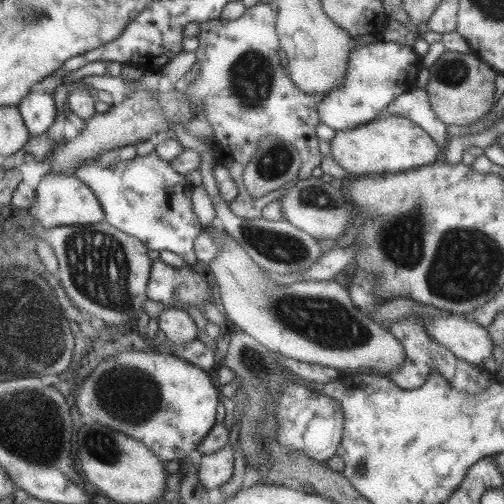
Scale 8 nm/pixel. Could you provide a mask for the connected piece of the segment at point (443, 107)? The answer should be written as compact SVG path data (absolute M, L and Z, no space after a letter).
M444 51L429 68L430 78L425 90L432 110L448 126L464 126L487 115L494 104L496 75L498 71L485 63L476 54Z

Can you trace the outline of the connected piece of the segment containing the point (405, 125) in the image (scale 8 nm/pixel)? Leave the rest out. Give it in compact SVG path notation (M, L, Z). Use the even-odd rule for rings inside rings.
M385 116L372 119L366 124L355 126L343 131L335 131L335 136L329 141L331 155L334 160L348 172L351 177L382 173L404 172L410 168L432 164L443 157L444 148L438 146L434 139L412 120L402 116Z

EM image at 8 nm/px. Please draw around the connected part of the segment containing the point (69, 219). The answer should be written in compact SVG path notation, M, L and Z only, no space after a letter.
M73 172L45 174L35 187L35 193L35 201L28 208L29 214L34 216L34 220L38 220L39 226L44 229L73 224L94 224L105 220L102 205L92 189Z

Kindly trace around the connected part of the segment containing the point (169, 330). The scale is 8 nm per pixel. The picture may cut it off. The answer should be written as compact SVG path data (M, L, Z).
M166 306L157 317L157 323L173 348L197 339L196 323L184 309Z

